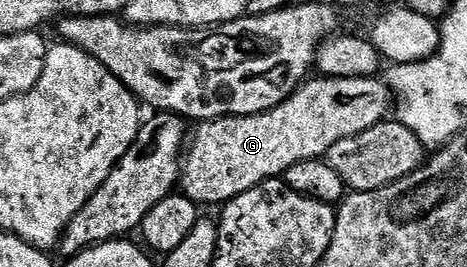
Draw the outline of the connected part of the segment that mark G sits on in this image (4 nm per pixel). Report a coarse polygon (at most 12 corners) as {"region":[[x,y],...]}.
{"region":[[328,76],[206,121],[184,197],[233,202],[386,117],[381,80]]}

